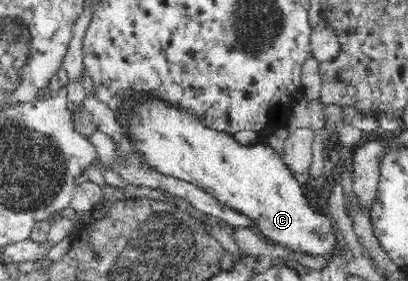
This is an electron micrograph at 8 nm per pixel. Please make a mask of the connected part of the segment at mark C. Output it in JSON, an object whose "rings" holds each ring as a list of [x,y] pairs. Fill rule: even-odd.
{"rings":[[[146,103],[145,106],[140,106],[140,109],[140,115],[137,116],[133,126],[125,129],[139,136],[141,143],[136,147],[141,148],[141,152],[145,152],[152,165],[157,165],[164,173],[170,173],[172,176],[196,184],[220,203],[246,216],[252,229],[263,239],[280,245],[286,250],[292,250],[298,256],[330,260],[340,251],[332,220],[316,210],[315,199],[308,200],[304,178],[295,176],[286,164],[283,164],[274,149],[264,144],[242,146],[233,135],[203,127],[198,121],[190,118],[190,115],[186,115],[186,112],[176,107],[168,107],[166,103]]]}

